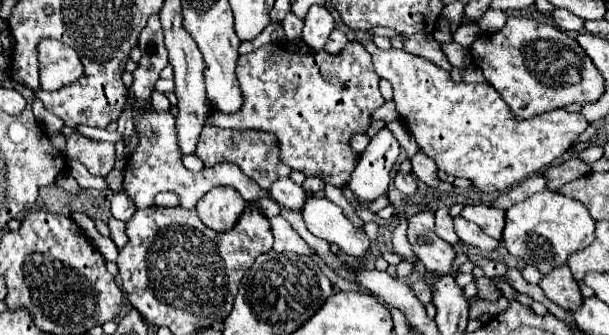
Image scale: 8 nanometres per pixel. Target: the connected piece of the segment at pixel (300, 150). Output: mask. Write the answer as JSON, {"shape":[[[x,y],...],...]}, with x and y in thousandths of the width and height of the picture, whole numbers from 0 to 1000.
{"shape":[[[443,125],[394,167],[388,227],[401,299],[397,322],[384,340],[348,340],[338,370],[447,394],[460,418],[460,472],[476,501],[529,525],[548,555],[575,537],[588,466],[571,418],[585,394],[598,400],[611,328],[631,310],[621,269],[624,227],[614,215],[608,155],[591,125],[571,125],[545,179],[539,155],[493,161]]]}

